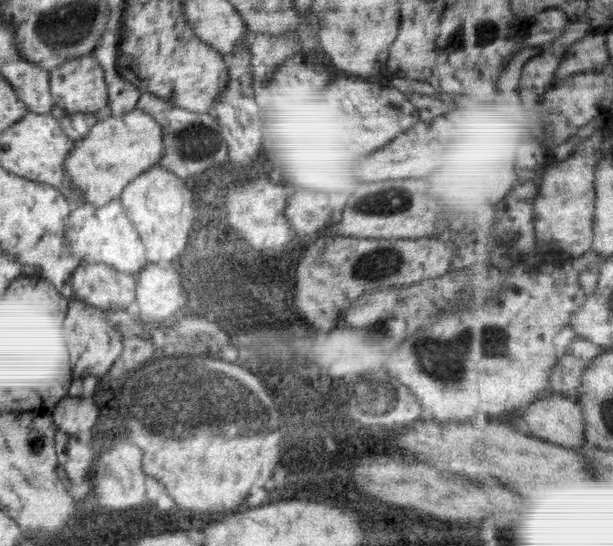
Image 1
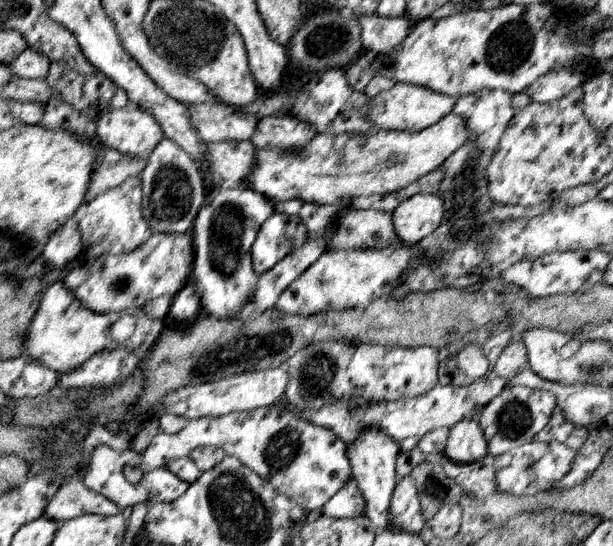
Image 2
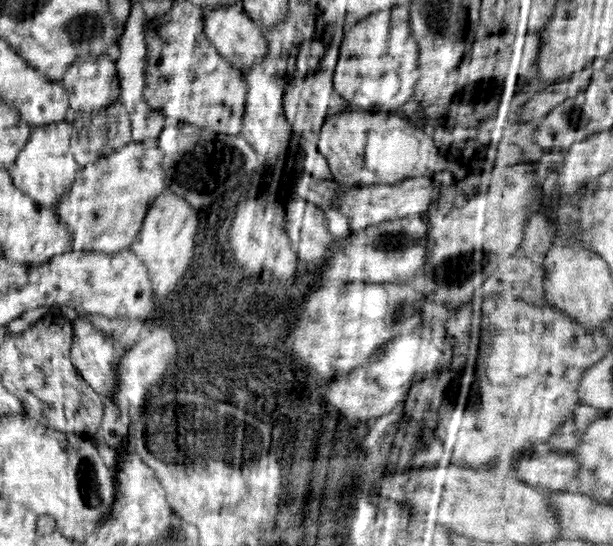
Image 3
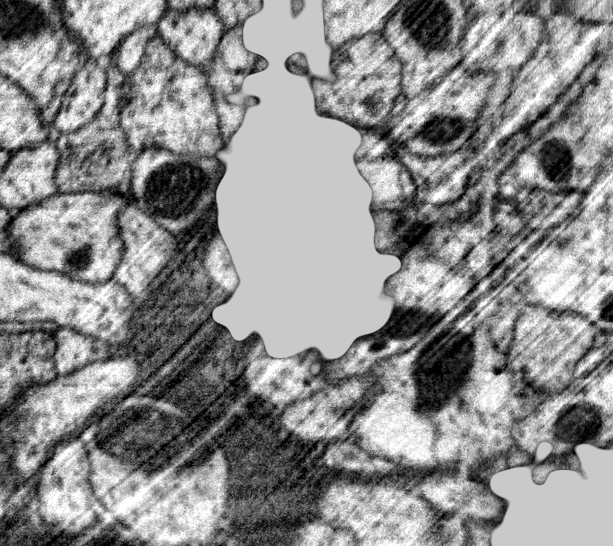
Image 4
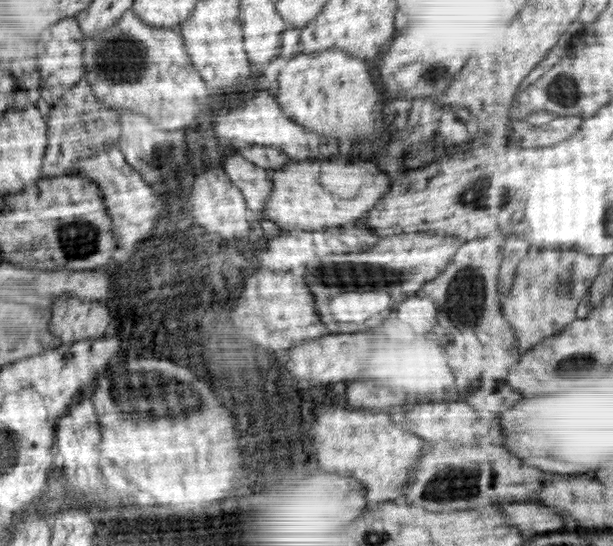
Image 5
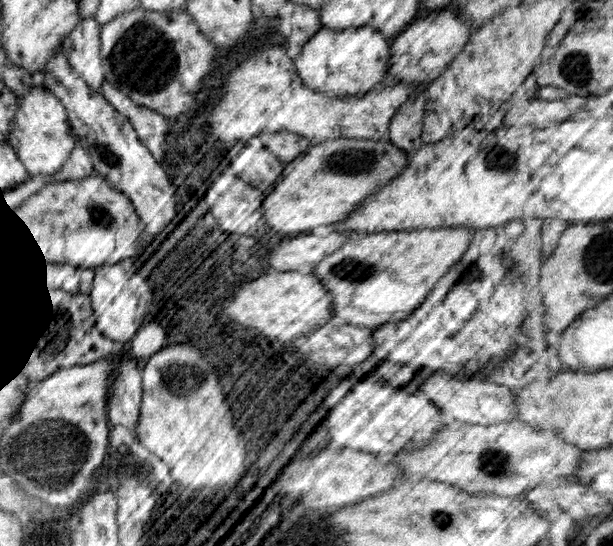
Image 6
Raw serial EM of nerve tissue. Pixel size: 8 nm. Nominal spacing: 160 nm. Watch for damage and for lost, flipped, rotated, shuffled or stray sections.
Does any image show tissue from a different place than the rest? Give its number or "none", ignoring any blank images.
2

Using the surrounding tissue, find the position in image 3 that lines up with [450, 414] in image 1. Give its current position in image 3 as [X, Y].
[476, 467]

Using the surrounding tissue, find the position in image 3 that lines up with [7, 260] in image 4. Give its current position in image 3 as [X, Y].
[22, 244]

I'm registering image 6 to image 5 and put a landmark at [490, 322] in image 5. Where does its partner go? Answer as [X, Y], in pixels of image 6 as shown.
[536, 297]

